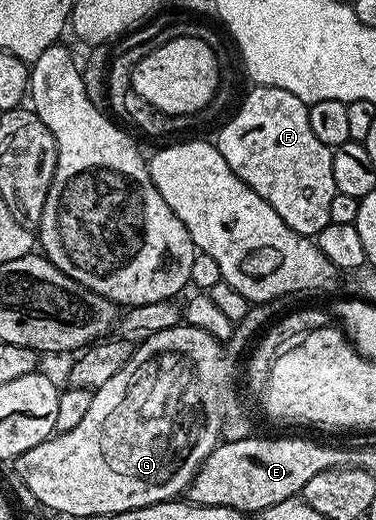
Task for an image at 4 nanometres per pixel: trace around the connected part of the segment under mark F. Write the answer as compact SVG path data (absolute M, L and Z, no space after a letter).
M254 85L253 91L246 96L241 102L241 107L237 110L237 115L218 132L215 137L215 145L217 151L223 156L223 160L227 160L227 164L248 184L255 192L259 192L259 196L263 196L263 200L267 200L267 204L271 204L271 208L275 208L275 212L279 212L279 216L283 220L283 224L287 224L295 232L306 236L316 236L323 228L327 228L329 217L331 216L331 200L338 194L335 188L335 176L331 173L331 160L333 159L333 150L327 144L323 144L323 140L318 140L315 131L311 128L311 120L309 119L309 106L303 100L299 100L299 96L291 96L291 92L287 92L283 88L275 88L274 86Z

